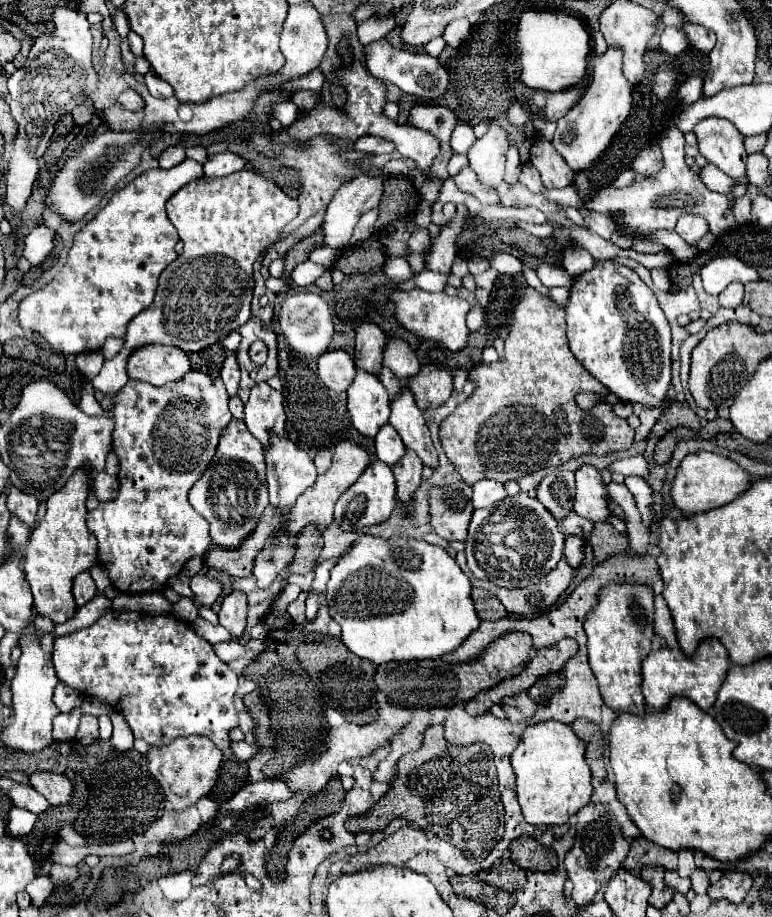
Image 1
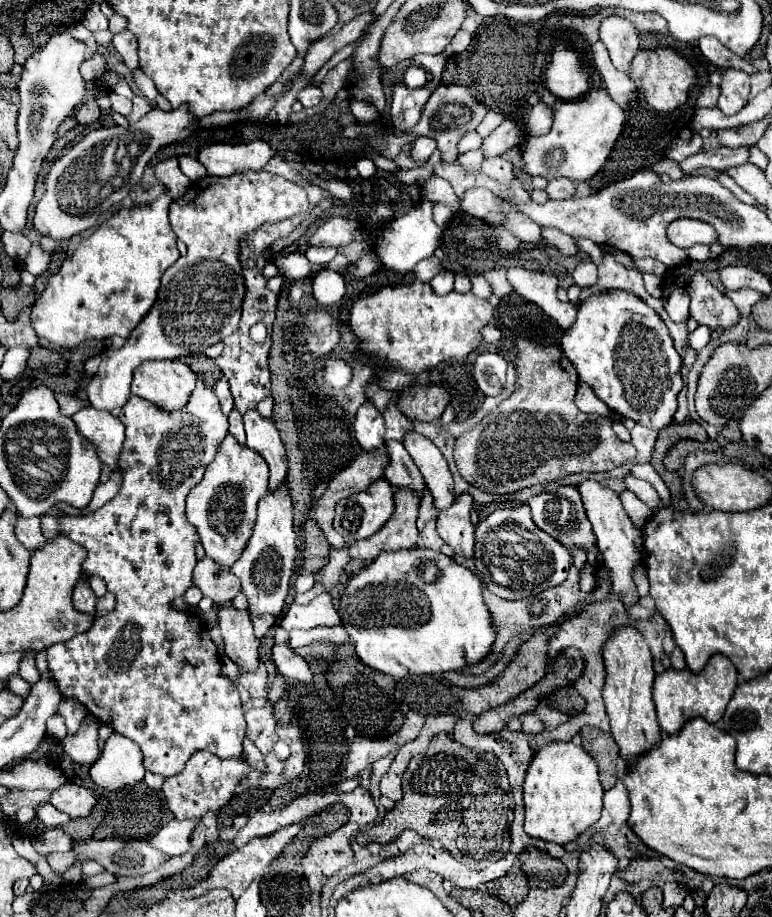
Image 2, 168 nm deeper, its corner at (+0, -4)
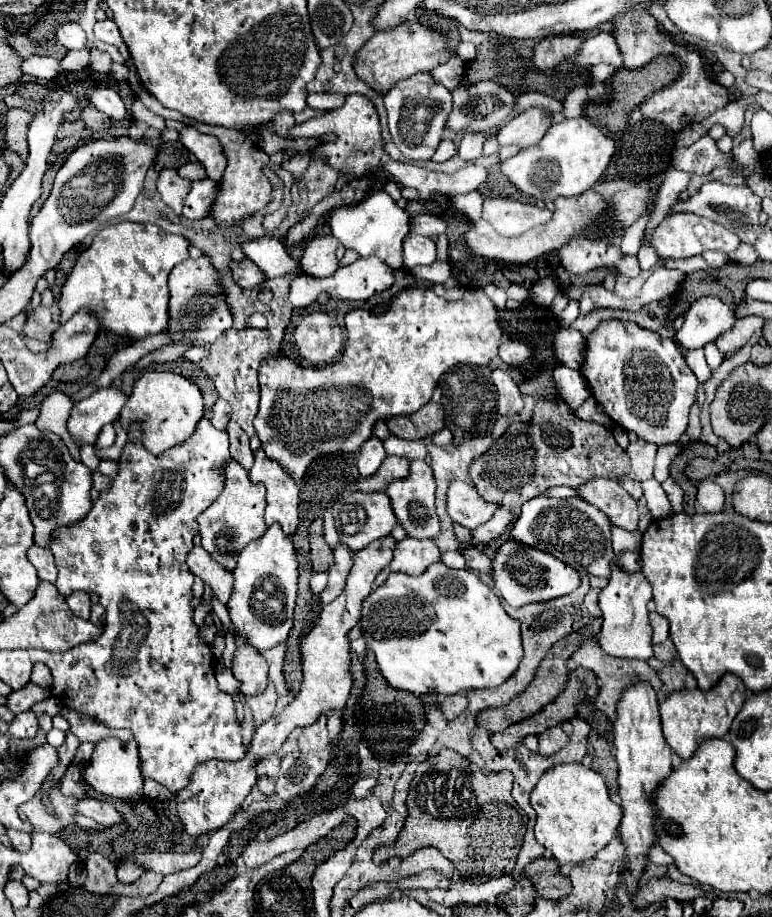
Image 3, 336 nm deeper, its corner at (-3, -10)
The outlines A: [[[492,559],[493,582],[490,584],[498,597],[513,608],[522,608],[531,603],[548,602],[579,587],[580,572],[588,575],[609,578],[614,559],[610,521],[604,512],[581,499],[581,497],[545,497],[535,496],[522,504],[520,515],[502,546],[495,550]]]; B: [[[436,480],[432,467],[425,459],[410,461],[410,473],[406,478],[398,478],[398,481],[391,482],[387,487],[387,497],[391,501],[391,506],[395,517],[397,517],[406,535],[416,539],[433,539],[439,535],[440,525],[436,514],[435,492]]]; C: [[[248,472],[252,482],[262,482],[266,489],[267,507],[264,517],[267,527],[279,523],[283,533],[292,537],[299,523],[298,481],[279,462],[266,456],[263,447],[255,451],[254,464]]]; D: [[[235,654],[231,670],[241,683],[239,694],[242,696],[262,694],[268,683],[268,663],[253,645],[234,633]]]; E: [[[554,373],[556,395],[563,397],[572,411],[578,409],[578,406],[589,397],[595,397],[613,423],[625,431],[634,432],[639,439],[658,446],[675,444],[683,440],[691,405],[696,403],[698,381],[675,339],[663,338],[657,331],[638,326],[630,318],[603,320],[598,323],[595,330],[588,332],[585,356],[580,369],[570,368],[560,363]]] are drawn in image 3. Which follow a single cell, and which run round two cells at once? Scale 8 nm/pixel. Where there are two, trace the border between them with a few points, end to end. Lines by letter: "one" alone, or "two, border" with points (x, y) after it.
A: two, border (510, 537), (512, 536), (522, 544), (531, 545), (543, 552), (550, 553), (579, 572)
B: one
C: one
D: one
E: two, border (580, 368), (580, 373), (590, 388), (592, 396)

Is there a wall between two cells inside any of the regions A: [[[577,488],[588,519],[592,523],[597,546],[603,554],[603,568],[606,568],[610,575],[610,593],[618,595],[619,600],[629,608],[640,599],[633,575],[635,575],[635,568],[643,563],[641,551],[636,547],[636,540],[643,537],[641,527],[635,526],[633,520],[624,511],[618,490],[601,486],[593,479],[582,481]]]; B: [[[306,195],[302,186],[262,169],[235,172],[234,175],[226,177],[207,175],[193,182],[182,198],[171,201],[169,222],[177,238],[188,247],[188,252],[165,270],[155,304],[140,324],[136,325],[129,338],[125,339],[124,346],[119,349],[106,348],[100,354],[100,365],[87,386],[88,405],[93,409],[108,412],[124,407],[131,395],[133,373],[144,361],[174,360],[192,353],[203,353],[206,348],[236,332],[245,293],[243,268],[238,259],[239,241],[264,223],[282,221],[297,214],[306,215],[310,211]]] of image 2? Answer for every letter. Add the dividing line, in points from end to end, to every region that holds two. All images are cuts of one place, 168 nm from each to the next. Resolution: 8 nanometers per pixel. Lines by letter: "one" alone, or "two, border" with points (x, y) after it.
A: one
B: one

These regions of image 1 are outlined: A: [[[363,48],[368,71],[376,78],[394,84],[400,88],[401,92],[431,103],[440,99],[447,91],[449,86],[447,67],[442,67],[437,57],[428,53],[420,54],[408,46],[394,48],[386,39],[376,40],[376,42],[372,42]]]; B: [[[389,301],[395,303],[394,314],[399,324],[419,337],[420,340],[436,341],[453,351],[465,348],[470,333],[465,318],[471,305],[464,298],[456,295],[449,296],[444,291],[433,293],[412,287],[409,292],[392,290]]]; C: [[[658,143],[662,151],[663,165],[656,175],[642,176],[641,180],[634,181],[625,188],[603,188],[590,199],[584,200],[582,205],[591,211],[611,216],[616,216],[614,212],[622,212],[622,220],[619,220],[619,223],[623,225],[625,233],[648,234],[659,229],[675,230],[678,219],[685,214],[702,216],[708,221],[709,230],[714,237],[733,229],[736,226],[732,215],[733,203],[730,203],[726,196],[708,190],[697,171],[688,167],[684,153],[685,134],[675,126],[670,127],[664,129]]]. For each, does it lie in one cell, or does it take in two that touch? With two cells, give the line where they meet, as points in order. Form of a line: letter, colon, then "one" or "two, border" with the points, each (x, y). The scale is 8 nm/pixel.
A: one
B: one
C: one

